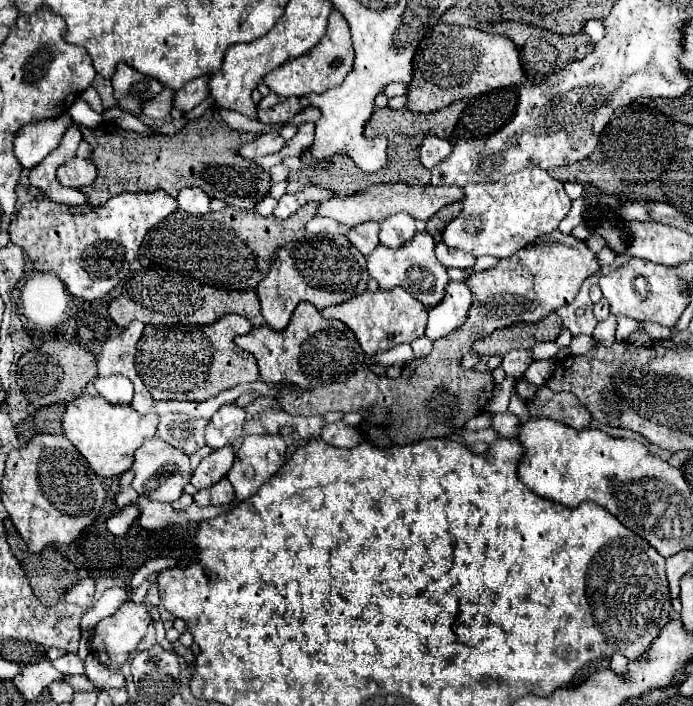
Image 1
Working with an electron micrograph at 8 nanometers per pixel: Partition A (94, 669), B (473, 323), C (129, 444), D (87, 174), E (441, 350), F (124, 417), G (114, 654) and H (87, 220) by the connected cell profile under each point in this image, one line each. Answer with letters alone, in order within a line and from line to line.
A
B E
C F
D
G
H

